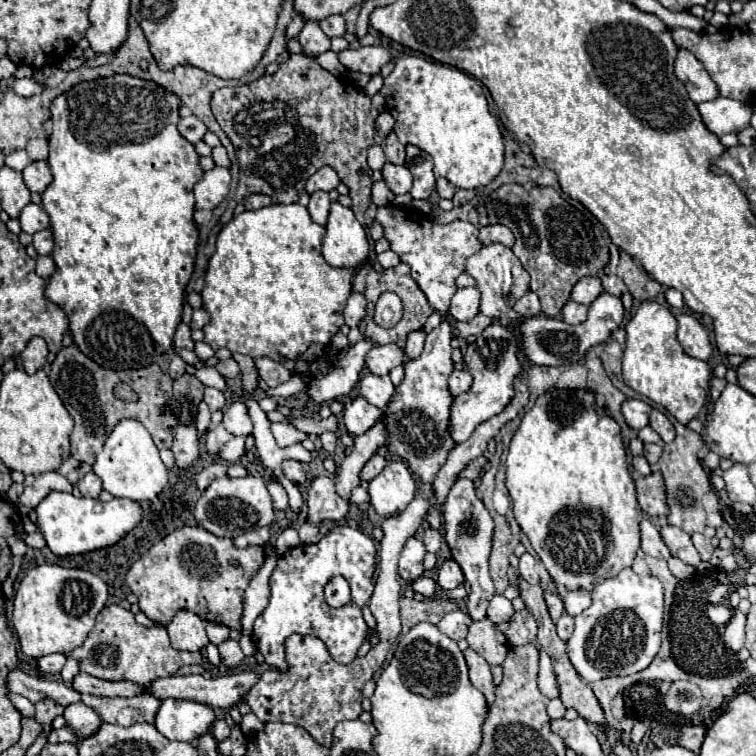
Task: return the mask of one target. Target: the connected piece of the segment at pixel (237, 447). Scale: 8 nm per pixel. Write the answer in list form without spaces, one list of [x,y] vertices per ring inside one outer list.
[[[237,436],[231,442],[227,442],[221,448],[221,452],[219,452],[221,460],[223,462],[237,462],[237,460],[241,460],[241,448],[243,448],[243,444],[245,444],[245,438],[243,436]]]

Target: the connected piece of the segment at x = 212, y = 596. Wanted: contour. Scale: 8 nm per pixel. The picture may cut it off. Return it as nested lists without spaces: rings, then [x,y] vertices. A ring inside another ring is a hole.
[[[183,526],[141,556],[129,568],[125,580],[139,600],[139,610],[155,622],[169,624],[177,610],[189,610],[203,620],[241,630],[243,592],[263,562],[261,546],[239,550],[231,538],[219,538],[201,526]],[[229,560],[237,560],[239,568],[233,568]]]

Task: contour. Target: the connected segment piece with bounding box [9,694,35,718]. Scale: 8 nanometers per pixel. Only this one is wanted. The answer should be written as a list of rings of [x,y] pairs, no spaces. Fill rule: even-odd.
[[[9,694],[9,698],[11,698],[11,702],[15,704],[15,708],[17,708],[25,718],[35,718],[35,706],[33,706],[27,698],[23,698],[23,696],[19,696],[19,694]]]

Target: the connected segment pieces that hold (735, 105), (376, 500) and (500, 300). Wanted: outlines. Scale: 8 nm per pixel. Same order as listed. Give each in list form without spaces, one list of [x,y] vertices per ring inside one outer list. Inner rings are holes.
[[[715,98],[711,102],[699,104],[699,112],[703,116],[705,126],[715,134],[723,136],[729,132],[741,132],[749,126],[753,108],[745,102],[731,100],[731,98]]]
[[[393,460],[369,482],[371,506],[383,518],[395,516],[413,500],[415,488],[415,476],[409,466],[403,460]]]
[[[503,244],[483,246],[471,258],[467,258],[467,272],[477,280],[477,290],[481,292],[481,312],[489,318],[501,318],[529,290],[527,270],[521,266],[511,248]]]

